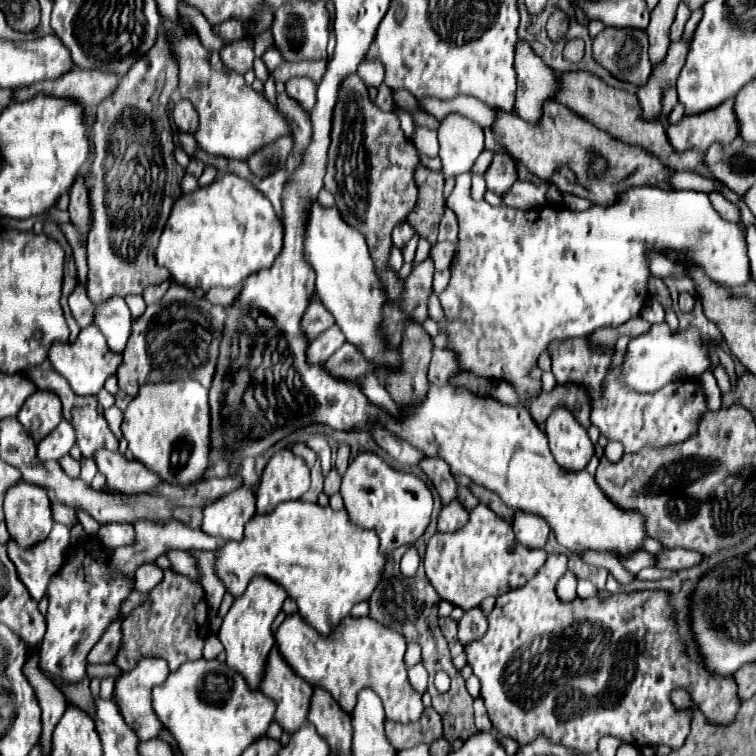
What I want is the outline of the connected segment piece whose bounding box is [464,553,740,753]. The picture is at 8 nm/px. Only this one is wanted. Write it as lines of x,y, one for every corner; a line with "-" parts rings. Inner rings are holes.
548,555
544,567
522,589
514,589
496,599
496,605
488,615
486,635
464,645
466,661
480,679
480,697
484,699
494,729
506,737
512,737
518,745
526,745
534,737
546,735
554,743
578,749
580,753
596,751
598,741
604,735
618,737
632,745
668,745
678,749
690,733
690,713
676,711
672,707
670,693
674,689
686,689
710,723
726,725
734,721
740,709
734,677
730,681
710,677
702,665
690,661
678,641
666,591
616,593
610,599
576,597
574,601
564,603
558,601
554,579
567,571
567,562
564,555
-
556,635
576,635
566,637
570,651
568,665
562,667
552,663
552,655
556,661
-
630,663
636,667
632,681

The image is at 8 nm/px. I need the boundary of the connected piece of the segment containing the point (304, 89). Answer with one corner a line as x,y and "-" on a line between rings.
306,77
290,79
286,83
286,95
292,97
294,101
298,101
302,105
302,109
308,113
316,101
316,85

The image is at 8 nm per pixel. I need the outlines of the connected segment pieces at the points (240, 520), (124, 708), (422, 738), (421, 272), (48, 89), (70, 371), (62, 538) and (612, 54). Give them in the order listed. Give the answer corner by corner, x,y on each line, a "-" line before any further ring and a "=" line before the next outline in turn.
240,487
220,497
216,503
204,507
202,531
224,541
242,541
244,525
256,513
254,489
=
144,657
136,663
134,669
122,673
118,679
116,679
116,685
114,685
114,693
112,693
112,699
114,703
118,705
120,709
120,715
124,717
124,721
134,729
134,733
138,735
140,741
148,741
148,739
154,739
158,735
158,731
162,731
162,723
154,717
154,711
152,711
152,705
150,705
150,691
154,685
160,685
162,681
166,681
168,677
168,669
166,669
166,661
158,659
158,657
=
432,707
426,709
420,721
416,721
414,725
398,725
392,721
386,721
386,737
396,751
404,751
420,743
430,745
440,735
442,735
442,721
=
428,257
420,265
412,269
408,279
404,281
404,291
394,301
388,301
384,305
384,329
388,333
390,345
398,345
402,341
402,329
404,321
410,317
416,323
424,321
428,317
426,313
426,301
432,293
432,275
434,275
434,263
=
72,67
68,73
64,73
58,79
38,81
34,85
14,89
12,101
26,101
32,95
50,95
50,97
72,99
80,103
86,111
94,111
98,103
114,91
114,85
118,85
118,81
120,77
110,73
=
90,325
90,327
82,329
74,343
54,343
50,347
48,359
50,359
52,367
54,367
54,371
60,373
70,383
74,393
82,395
82,397
84,395
96,395
104,387
104,381
110,375
114,375
118,365
122,363
122,355
114,355
108,349
106,339
102,337
102,333
100,333
100,329
96,325
=
56,523
50,537
46,541
42,541
42,545
38,545
38,549
30,549
30,553
26,553
24,549
18,549
18,545
14,545
12,541
8,543
8,557
12,559
12,563
16,565
16,571
18,571
18,577
20,581
26,585
30,597
38,603
44,593
46,593
46,585
50,581
50,577
60,569
64,557
66,557
66,549
70,547
70,529
66,525
60,525
=
606,27
592,43
592,57
620,81
644,85
650,77
648,37
644,31

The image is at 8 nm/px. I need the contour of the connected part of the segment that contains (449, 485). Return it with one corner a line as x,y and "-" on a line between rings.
424,457
420,461
420,469
428,475
432,485
436,487
442,505
446,505
450,499
456,499
456,483
446,461
442,461
440,457

